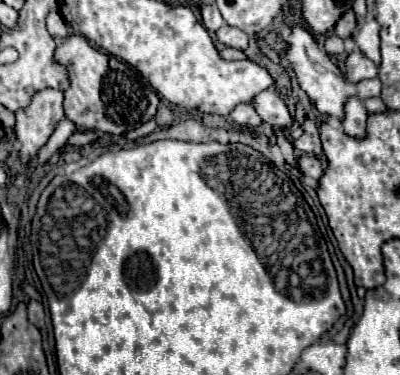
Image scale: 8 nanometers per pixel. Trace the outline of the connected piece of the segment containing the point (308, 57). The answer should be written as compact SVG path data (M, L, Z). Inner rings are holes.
M295 25L287 37L287 43L289 43L289 49L287 49L287 59L299 79L299 86L307 95L309 99L315 103L315 107L319 109L319 113L325 113L325 115L333 115L341 121L341 117L345 117L345 101L349 97L357 97L359 101L365 101L369 97L379 97L381 95L381 81L375 77L375 79L365 79L365 81L359 81L359 83L351 83L343 77L341 69L329 59L329 55L325 51L319 49L319 45L315 43L313 35L301 27L301 25Z

